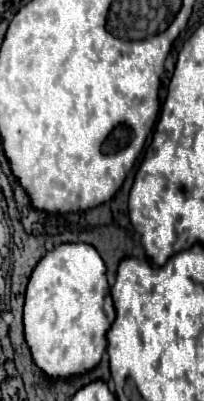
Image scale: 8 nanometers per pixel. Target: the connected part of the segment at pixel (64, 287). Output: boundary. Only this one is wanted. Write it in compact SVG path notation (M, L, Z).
M60 245L46 253L32 271L24 303L24 337L32 361L46 377L70 379L92 371L108 347L106 333L114 317L106 267L92 245Z

